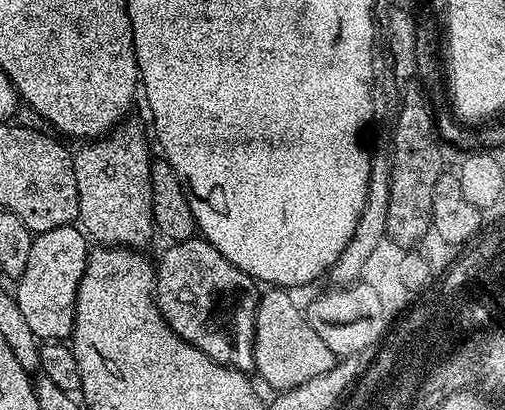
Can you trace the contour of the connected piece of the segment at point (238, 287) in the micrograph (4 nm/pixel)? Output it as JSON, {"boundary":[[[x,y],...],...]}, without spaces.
{"boundary":[[[203,237],[179,239],[170,242],[168,246],[169,248],[162,253],[161,260],[156,260],[155,263],[155,274],[157,276],[157,307],[163,313],[167,325],[179,338],[185,340],[186,343],[191,344],[192,347],[198,347],[203,353],[207,353],[207,357],[211,357],[225,366],[233,367],[237,371],[252,372],[255,367],[253,364],[253,342],[255,341],[255,321],[257,320],[257,305],[259,302],[258,284],[247,273],[243,273],[238,267],[231,265],[231,261],[227,261],[227,257],[223,257],[223,253],[219,253],[219,249],[215,249],[215,245],[211,245]]]}

